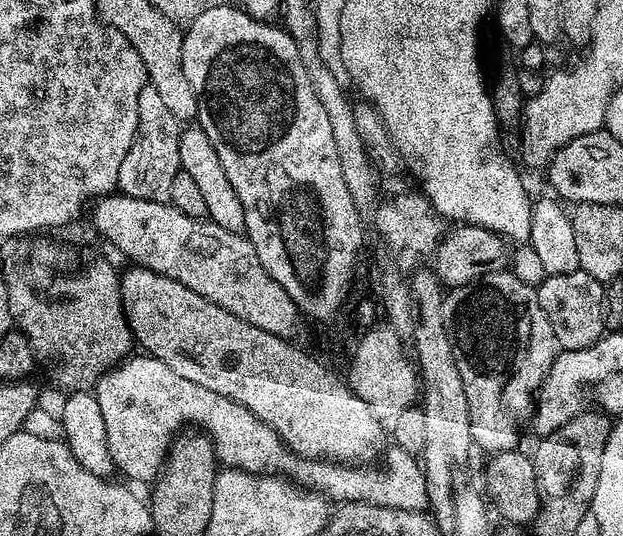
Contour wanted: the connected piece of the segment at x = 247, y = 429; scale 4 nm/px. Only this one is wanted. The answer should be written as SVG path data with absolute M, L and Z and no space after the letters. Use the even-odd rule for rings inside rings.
M151 356L136 357L125 358L119 366L101 374L94 383L94 393L106 426L106 442L120 474L124 473L136 482L151 483L160 477L177 435L185 428L195 428L212 439L216 457L225 467L252 474L281 476L290 475L292 470L291 477L301 487L319 491L329 500L337 498L340 504L369 502L395 510L425 509L427 486L424 468L417 455L399 448L389 449L382 458L384 470L306 457L296 460L300 462L292 466L293 451L280 439L278 432L258 420L254 412L226 396L218 396L218 392L210 392L210 388L202 388L202 384L194 384L194 380L185 380L178 376L178 372L166 368L162 360Z

